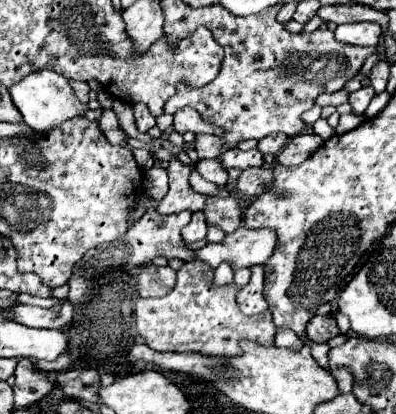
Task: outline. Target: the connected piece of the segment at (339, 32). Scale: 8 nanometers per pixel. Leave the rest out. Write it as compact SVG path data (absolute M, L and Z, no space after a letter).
M349 23L335 29L335 37L341 43L349 45L377 45L379 43L379 25L375 23Z

